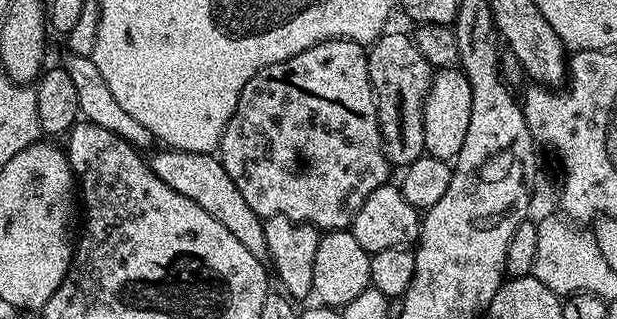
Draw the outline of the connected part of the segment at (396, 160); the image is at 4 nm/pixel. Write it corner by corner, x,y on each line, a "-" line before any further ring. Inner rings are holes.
385,31
367,49
368,73
372,93
376,99
376,113
380,127
380,140
384,143
384,157
389,165
403,170
425,155
424,100
432,85
433,65
418,50
415,39
404,32

